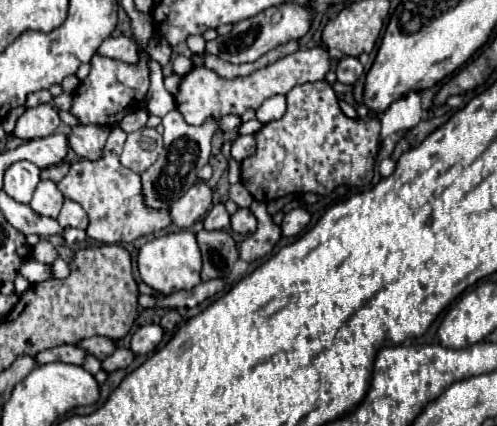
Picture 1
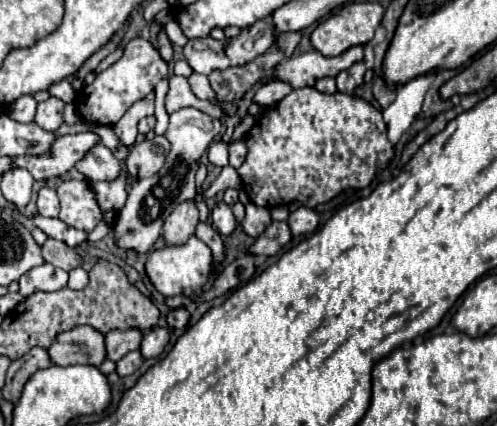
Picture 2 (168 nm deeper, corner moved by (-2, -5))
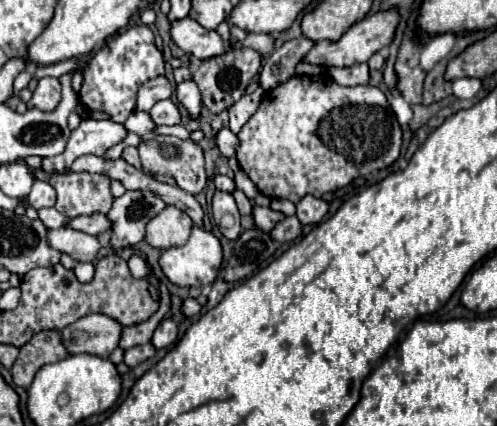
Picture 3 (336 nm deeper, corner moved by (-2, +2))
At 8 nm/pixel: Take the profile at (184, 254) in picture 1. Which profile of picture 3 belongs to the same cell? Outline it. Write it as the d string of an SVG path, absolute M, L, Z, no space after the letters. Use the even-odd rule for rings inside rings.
M192 228L192 234L184 246L168 248L160 254L160 268L166 274L166 278L176 286L206 286L212 284L218 276L218 270L222 266L222 246L220 240L204 230L204 228Z

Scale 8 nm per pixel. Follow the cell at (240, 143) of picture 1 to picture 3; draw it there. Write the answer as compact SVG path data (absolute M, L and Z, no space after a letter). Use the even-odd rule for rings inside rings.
M222 128L218 134L216 134L216 146L218 150L222 152L222 156L230 158L236 154L238 146L240 146L240 140L234 132L230 132L230 128Z

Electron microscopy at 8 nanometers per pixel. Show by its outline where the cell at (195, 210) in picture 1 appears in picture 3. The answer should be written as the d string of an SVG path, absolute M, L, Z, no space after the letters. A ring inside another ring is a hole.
M166 206L164 212L154 216L146 228L146 242L166 250L172 246L182 246L192 230L192 220L186 212L176 206Z

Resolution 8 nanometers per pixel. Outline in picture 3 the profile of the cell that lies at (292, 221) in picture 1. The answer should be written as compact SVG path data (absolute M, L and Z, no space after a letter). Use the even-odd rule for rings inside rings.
M304 196L296 204L296 216L302 224L318 224L328 212L328 204L314 196Z

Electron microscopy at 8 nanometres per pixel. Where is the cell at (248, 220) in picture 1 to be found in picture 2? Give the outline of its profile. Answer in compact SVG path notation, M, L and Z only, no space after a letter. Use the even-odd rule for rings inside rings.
M254 203L246 205L246 217L242 221L242 227L250 237L258 237L260 233L264 233L270 223L272 223L272 217L266 207L256 207Z

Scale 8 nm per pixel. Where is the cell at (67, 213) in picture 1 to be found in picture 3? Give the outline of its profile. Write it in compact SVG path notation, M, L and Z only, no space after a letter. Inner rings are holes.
M62 172L52 174L48 182L58 194L54 208L70 218L106 214L114 202L110 194L110 178L102 174Z

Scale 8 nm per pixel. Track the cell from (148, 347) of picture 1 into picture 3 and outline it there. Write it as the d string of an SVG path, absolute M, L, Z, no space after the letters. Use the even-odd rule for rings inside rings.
M166 318L166 320L162 320L158 324L158 328L156 328L154 336L152 336L152 344L154 344L154 348L166 348L168 344L172 344L176 340L176 336L178 336L176 322Z

